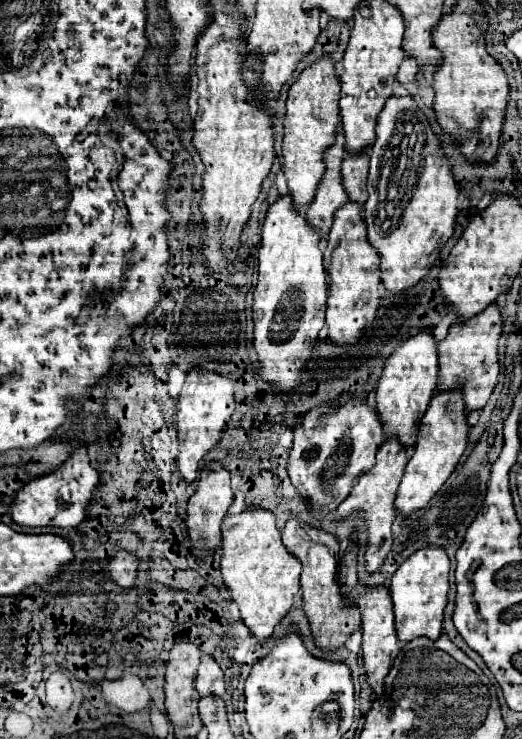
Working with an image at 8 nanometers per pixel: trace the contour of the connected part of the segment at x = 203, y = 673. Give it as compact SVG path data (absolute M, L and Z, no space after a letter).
M211 656L201 658L199 676L197 676L197 690L201 696L225 696L225 682L219 664Z

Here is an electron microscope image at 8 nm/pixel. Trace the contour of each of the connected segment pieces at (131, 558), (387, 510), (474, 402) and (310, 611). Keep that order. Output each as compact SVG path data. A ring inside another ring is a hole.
M119 550L111 560L109 560L109 566L107 566L107 572L105 576L117 584L119 588L123 590L131 590L135 588L135 576L137 576L137 570L139 570L139 556L133 554L133 552L125 552L125 550Z
M389 438L379 448L377 464L373 466L373 470L369 470L369 474L363 474L363 478L357 482L357 486L351 490L351 494L333 512L333 520L345 520L349 514L361 512L365 526L367 526L367 532L369 532L367 552L365 552L365 564L367 564L369 574L375 574L381 570L381 564L383 564L383 560L389 554L391 544L393 544L393 536L391 536L391 524L395 520L393 502L395 502L399 482L403 478L405 464L407 464L407 450L395 438Z
M497 304L489 306L489 310L483 310L481 314L457 322L449 328L449 334L443 342L439 342L439 382L437 390L461 390L465 412L481 410L497 384L499 376L499 358L497 358L497 342L501 336L501 312Z
M289 520L283 530L283 546L289 554L301 560L303 572L301 572L301 596L303 596L303 612L309 618L311 636L315 638L315 644L323 650L335 652L349 636L359 628L361 614L355 606L345 606L345 598L341 596L341 588L337 582L337 554L339 554L339 542L335 536L327 534L325 530L315 530L307 524L299 524L299 520Z

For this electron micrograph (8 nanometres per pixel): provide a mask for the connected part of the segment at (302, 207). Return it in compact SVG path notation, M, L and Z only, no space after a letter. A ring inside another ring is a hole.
M329 56L311 64L299 80L291 86L287 98L287 116L285 116L285 136L283 136L283 168L289 192L293 196L293 208L303 214L313 202L317 186L325 174L323 154L333 146L339 118L339 80L335 78L335 66Z

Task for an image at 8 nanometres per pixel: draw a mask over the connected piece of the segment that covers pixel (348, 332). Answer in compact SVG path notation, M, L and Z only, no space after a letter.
M347 202L333 218L333 228L327 238L323 266L327 272L327 330L333 344L355 344L365 328L375 320L381 306L379 258L367 242L367 228L359 206Z

